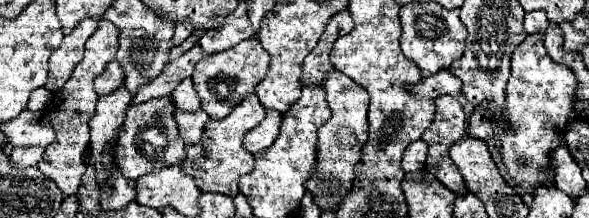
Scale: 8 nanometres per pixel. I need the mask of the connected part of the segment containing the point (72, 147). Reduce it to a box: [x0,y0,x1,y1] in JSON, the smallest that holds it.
[37,19,119,195]

